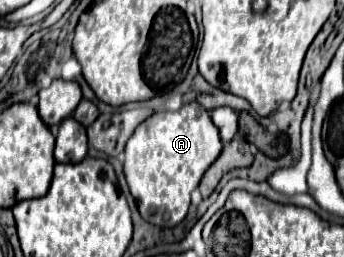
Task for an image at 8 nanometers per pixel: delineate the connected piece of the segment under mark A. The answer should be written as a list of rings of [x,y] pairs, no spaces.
[[[187,103],[175,113],[153,113],[145,119],[125,147],[125,179],[141,217],[159,227],[179,225],[187,215],[191,191],[219,153],[221,135],[203,105]]]

